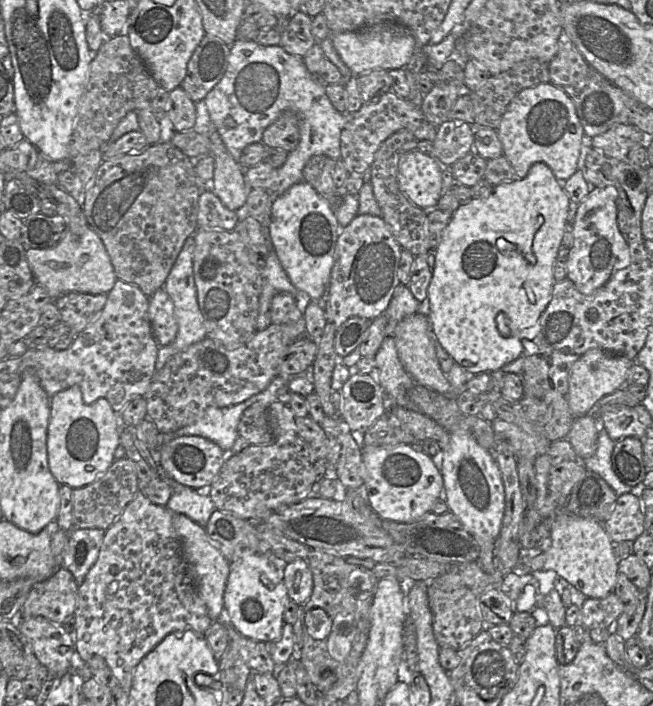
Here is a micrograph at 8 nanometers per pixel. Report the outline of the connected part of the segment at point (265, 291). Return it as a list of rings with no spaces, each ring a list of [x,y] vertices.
[[[273,246],[262,270],[262,277],[264,283],[259,298],[259,312],[256,320],[257,331],[267,329],[272,324],[270,318],[270,305],[274,295],[278,291],[285,291],[293,295],[298,302],[299,310],[304,314],[305,308],[311,299],[306,293],[299,291],[292,284],[283,269]]]

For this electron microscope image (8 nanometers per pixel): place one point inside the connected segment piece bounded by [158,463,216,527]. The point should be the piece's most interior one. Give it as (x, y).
(194, 504)

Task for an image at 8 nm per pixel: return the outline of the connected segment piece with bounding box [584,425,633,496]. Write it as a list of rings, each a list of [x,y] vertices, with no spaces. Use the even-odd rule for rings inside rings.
[[[599,425],[597,449],[595,453],[584,459],[586,470],[593,471],[600,475],[609,486],[615,491],[617,496],[624,493],[631,493],[633,487],[623,483],[612,468],[611,456],[615,441]]]

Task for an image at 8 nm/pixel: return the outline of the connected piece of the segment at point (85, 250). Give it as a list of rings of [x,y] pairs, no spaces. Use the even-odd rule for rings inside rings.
[[[91,228],[86,229],[82,235],[75,235],[68,231],[52,248],[27,249],[26,257],[36,284],[44,287],[52,299],[70,292],[108,294],[117,280],[106,248]]]

